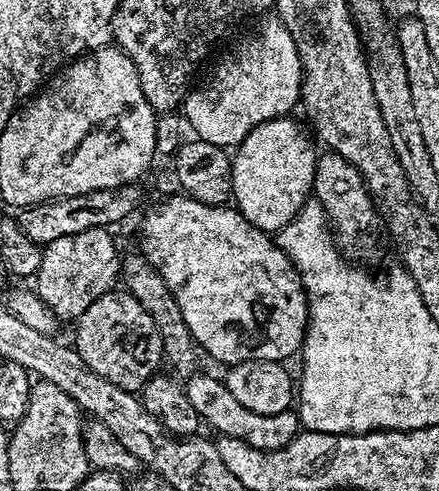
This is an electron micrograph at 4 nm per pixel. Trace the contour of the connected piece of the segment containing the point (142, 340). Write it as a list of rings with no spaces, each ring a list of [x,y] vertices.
[[[114,291],[95,299],[81,317],[76,318],[77,342],[75,348],[83,363],[103,375],[115,387],[123,387],[129,393],[140,394],[141,389],[163,365],[163,343],[159,327],[141,304],[124,291]]]

